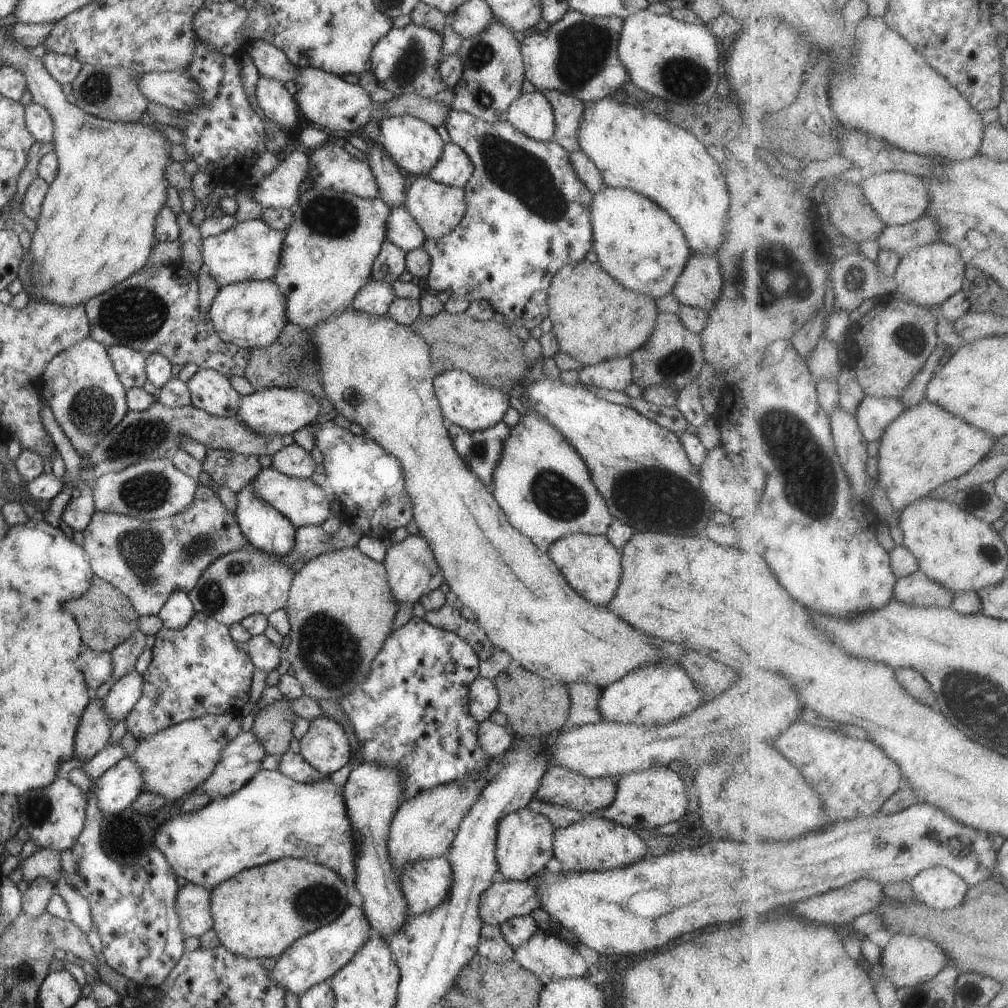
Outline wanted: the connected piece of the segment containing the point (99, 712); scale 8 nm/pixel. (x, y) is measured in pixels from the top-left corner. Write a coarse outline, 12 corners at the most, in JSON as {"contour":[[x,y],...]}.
{"contour":[[92,699],[76,728],[74,760],[92,760],[112,736],[112,720]]}

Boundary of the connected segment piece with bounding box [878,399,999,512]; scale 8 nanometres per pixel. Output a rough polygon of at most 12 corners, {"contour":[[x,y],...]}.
{"contour":[[928,399],[890,424],[879,482],[904,511],[999,438]]}

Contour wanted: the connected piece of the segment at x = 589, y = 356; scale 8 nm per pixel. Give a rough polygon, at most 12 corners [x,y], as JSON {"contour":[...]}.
{"contour":[[597,262],[552,278],[547,317],[584,367],[648,342],[656,301]]}

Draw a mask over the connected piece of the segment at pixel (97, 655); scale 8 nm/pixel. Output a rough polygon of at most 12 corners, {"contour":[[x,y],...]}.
{"contour":[[84,647],[80,668],[91,691],[112,680],[111,652]]}

